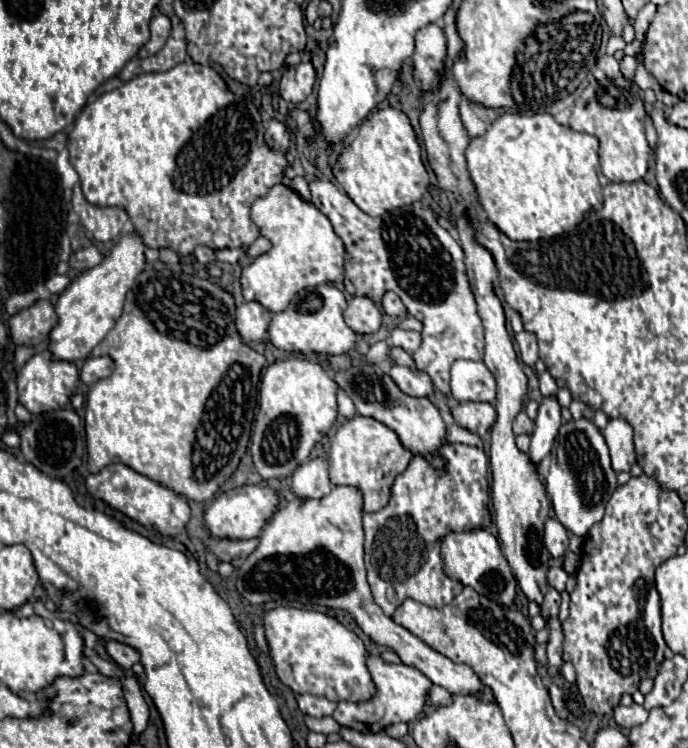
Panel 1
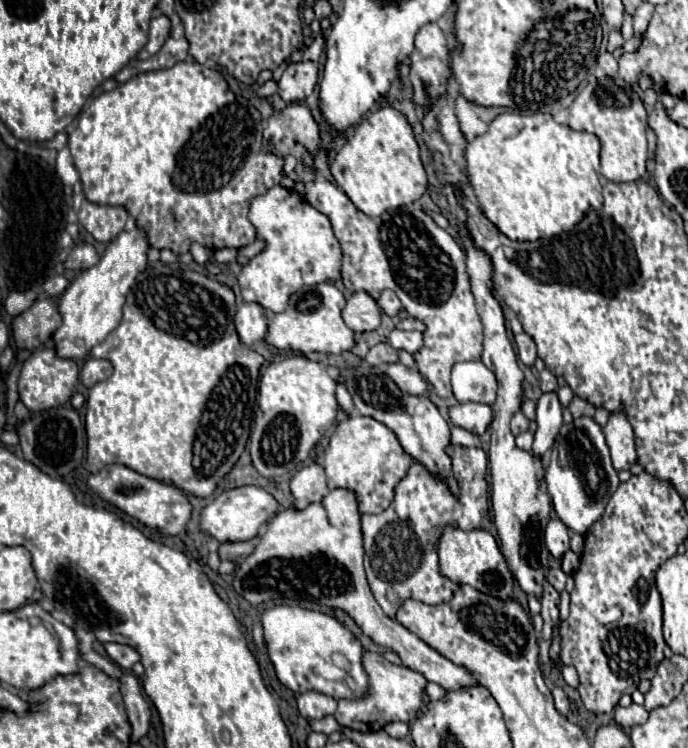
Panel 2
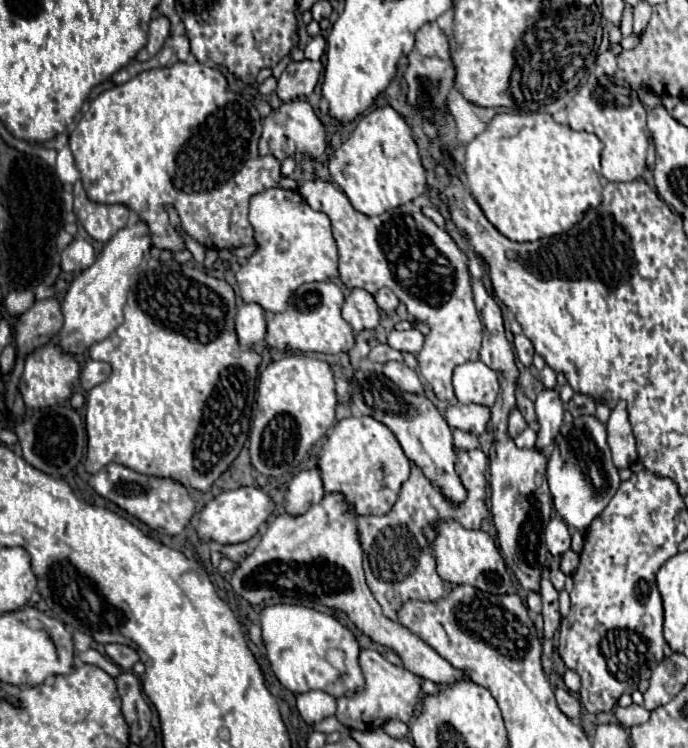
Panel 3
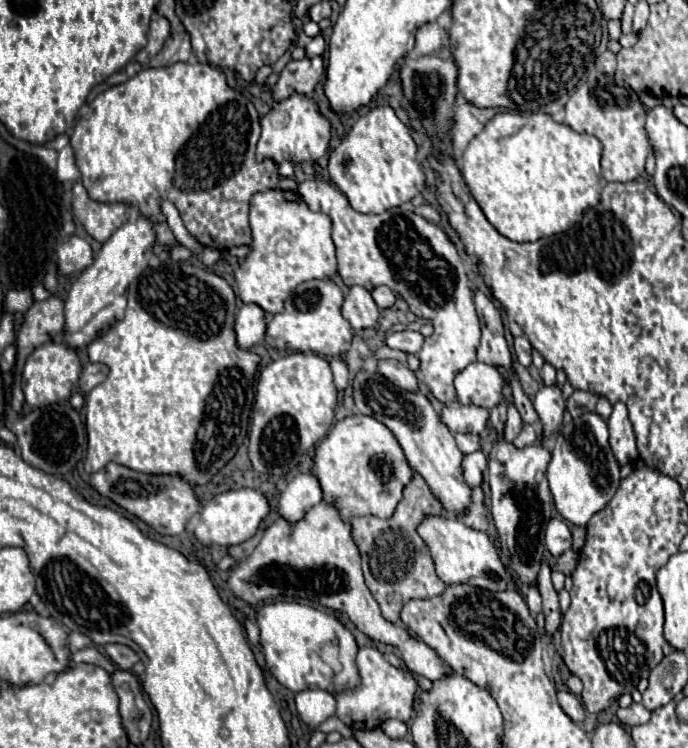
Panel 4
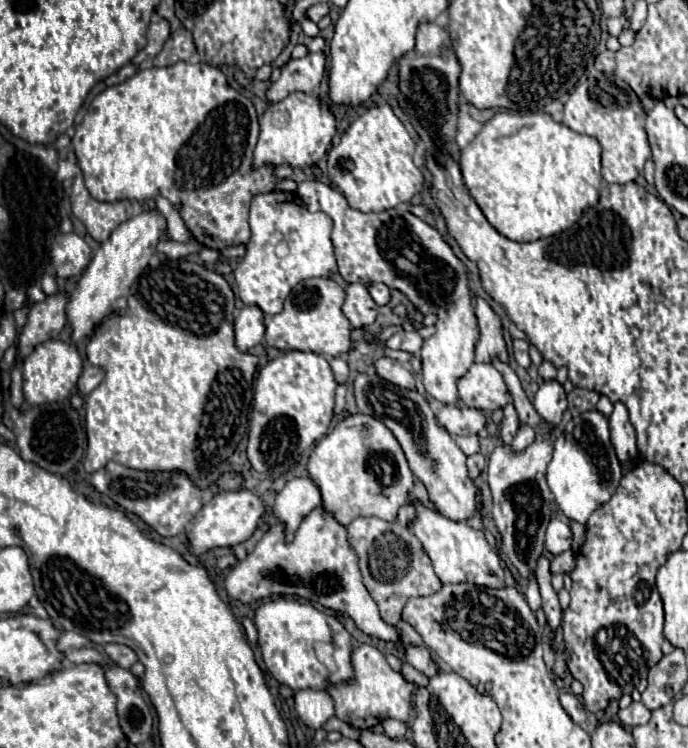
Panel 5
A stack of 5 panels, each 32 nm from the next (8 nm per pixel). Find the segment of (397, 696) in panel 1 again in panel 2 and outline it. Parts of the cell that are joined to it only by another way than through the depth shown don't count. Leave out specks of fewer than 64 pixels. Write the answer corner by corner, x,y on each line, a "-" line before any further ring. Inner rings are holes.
366,652
364,654
364,668
370,678
370,690
366,698
358,700
338,700
338,710
334,718
340,726
360,730
360,732
376,732
390,722
410,722
422,708
422,696
428,680
406,666
396,666
382,658
380,654

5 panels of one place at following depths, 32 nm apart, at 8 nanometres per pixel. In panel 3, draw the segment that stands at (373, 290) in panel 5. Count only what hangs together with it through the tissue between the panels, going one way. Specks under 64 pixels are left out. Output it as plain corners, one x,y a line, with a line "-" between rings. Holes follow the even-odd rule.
390,288
378,290
378,294
374,296
374,300
376,300
376,304
378,304
386,314
394,314
396,308
398,308
398,304
400,304
400,300
396,298
396,294
394,294

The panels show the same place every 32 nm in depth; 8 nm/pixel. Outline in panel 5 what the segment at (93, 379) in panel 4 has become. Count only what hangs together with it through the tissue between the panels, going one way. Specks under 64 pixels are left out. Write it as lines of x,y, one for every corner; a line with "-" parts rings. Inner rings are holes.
88,364
88,366
82,370
80,380
78,380
78,392
80,392
80,396
90,394
102,380
104,380
104,370

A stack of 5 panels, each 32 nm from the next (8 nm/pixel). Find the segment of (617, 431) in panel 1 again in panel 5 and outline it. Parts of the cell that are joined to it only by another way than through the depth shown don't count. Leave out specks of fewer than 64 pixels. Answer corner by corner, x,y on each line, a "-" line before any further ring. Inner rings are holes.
622,402
614,404
614,412
608,418
610,424
610,436
612,436
612,446
616,448
616,456
620,464
628,460
638,458
638,448
636,448
636,432
634,426
630,424
628,418
628,408

